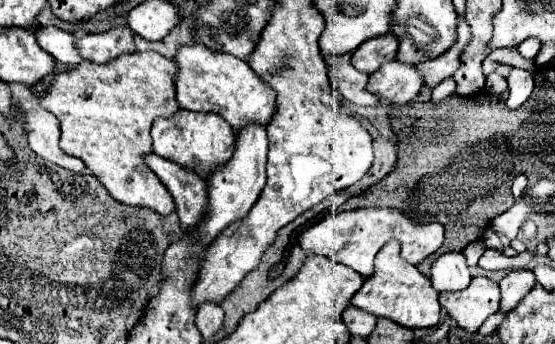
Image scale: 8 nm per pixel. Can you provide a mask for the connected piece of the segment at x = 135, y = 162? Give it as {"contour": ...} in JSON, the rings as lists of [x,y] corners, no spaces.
{"contour":[[[158,52],[122,54],[106,64],[82,60],[76,68],[56,74],[50,88],[40,98],[40,106],[50,110],[60,120],[60,130],[62,130],[60,148],[66,154],[82,158],[86,166],[92,170],[92,174],[98,176],[98,180],[106,186],[106,190],[114,200],[128,206],[146,206],[162,216],[174,212],[176,208],[174,198],[170,196],[166,186],[158,180],[158,176],[154,176],[154,172],[146,168],[142,156],[136,154],[136,148],[152,148],[150,128],[154,118],[170,116],[180,108],[174,92],[174,72],[176,72],[176,64]]]}

